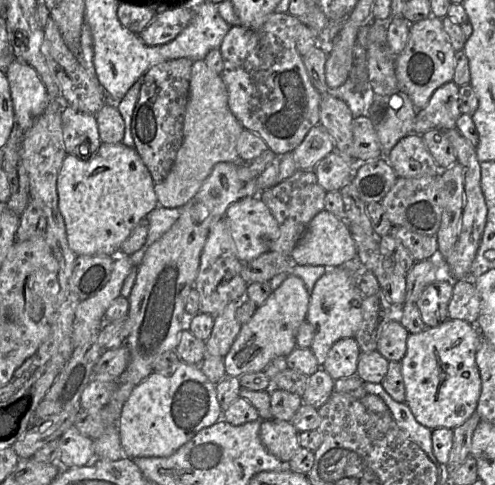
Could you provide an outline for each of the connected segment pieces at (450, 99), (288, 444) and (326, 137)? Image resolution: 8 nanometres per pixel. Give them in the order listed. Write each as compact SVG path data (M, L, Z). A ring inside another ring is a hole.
M453 81L445 83L433 93L427 106L417 111L413 133L422 135L431 129L456 128L461 114L459 86Z
M266 419L260 424L262 444L268 452L285 463L289 463L301 447L299 433L290 421Z
M318 124L291 153L299 169L314 170L317 163L333 151L335 145L330 134Z

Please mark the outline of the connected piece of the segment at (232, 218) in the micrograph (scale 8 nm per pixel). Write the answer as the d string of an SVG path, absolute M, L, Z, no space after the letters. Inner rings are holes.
M258 195L245 197L231 204L225 220L235 244L239 260L251 261L270 251L279 236L279 226Z

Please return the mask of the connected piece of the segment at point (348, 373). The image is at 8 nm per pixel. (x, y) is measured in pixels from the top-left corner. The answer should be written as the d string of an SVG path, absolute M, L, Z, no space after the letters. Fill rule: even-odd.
M354 337L340 339L330 349L322 369L334 380L352 377L357 373L360 354Z

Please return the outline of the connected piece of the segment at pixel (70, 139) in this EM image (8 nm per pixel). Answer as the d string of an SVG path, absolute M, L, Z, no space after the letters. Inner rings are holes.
M64 106L61 113L63 145L67 154L89 158L101 145L96 117Z

